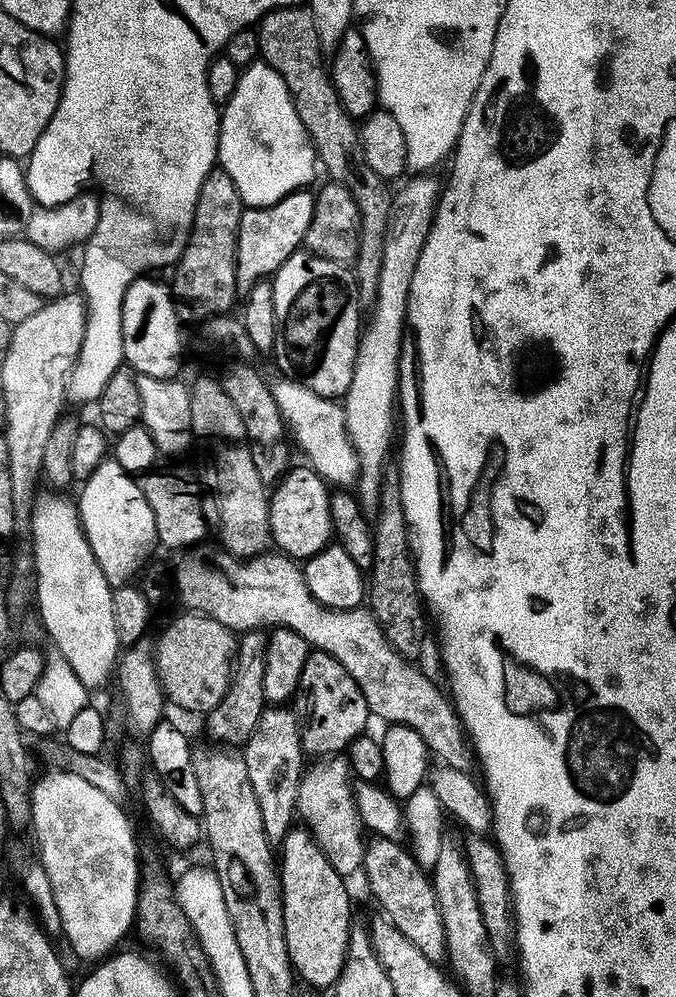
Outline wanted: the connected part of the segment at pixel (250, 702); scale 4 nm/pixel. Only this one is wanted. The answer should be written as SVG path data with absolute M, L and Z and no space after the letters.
M260 630L246 632L239 637L236 658L232 662L232 681L226 690L226 698L222 698L222 702L218 702L218 706L214 706L214 710L206 716L208 732L216 739L213 741L224 746L243 746L250 738L254 726L258 726L258 718L266 707L262 677L266 675L267 645L267 635Z

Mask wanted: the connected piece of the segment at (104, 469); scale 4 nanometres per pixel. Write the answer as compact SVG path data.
M111 458L101 461L81 488L84 489L78 499L80 524L90 542L90 550L94 550L94 558L98 558L98 566L102 566L102 574L106 574L109 584L127 585L133 579L131 576L147 562L152 547L157 547L154 510L146 502L143 487Z

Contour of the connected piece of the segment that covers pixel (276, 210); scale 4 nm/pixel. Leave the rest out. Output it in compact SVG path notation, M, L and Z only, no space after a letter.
M308 190L286 194L278 202L265 208L245 207L238 222L238 250L236 251L236 290L247 294L259 280L268 280L295 252L301 251L306 230L314 218L315 195Z

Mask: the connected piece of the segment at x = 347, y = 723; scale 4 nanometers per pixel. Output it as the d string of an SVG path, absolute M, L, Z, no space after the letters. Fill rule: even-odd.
M320 649L308 653L297 688L297 702L300 741L305 753L310 756L341 753L367 729L365 726L372 716L366 706L365 695L354 678L351 678L349 671L330 653Z

